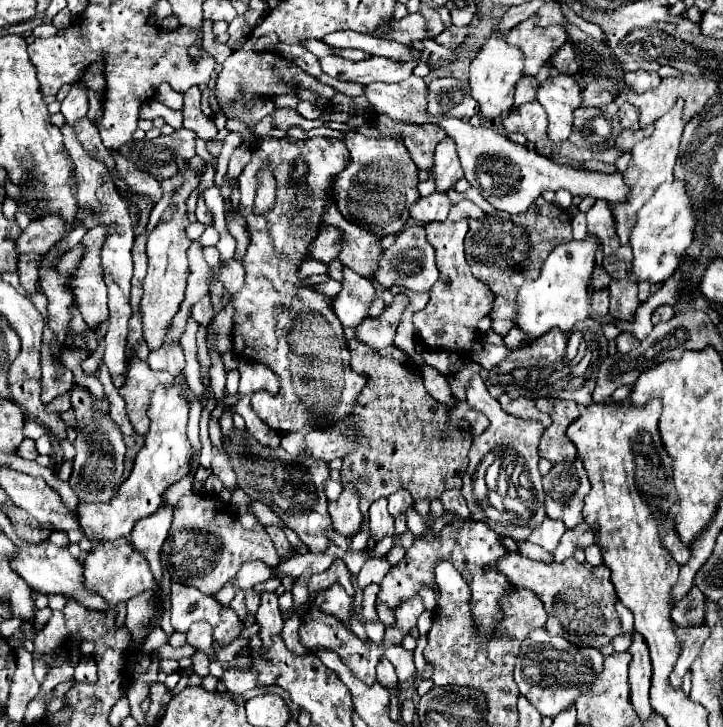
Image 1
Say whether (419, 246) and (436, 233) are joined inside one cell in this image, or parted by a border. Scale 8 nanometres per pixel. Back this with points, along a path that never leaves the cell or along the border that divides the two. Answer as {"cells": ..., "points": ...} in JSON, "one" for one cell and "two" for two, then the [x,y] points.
{"cells":"two","points":[[424,224],[427,239],[431,242],[432,248],[435,248],[436,264],[440,273],[438,281],[429,292]]}

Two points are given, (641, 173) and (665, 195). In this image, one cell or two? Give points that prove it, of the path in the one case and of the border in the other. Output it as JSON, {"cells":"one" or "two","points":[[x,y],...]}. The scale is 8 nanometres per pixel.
{"cells":"two","points":[[630,237],[632,226],[636,224],[636,214],[639,212],[639,209],[643,208],[643,205],[649,201],[663,183],[672,183],[675,180]]}

